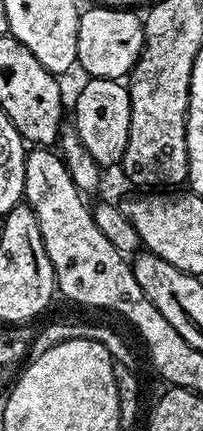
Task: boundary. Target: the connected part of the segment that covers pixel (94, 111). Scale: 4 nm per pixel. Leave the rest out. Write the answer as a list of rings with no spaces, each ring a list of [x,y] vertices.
[[[101,77],[85,80],[76,97],[76,125],[74,131],[82,139],[82,147],[102,167],[119,166],[124,160],[126,143],[130,139],[130,95],[127,84]]]

